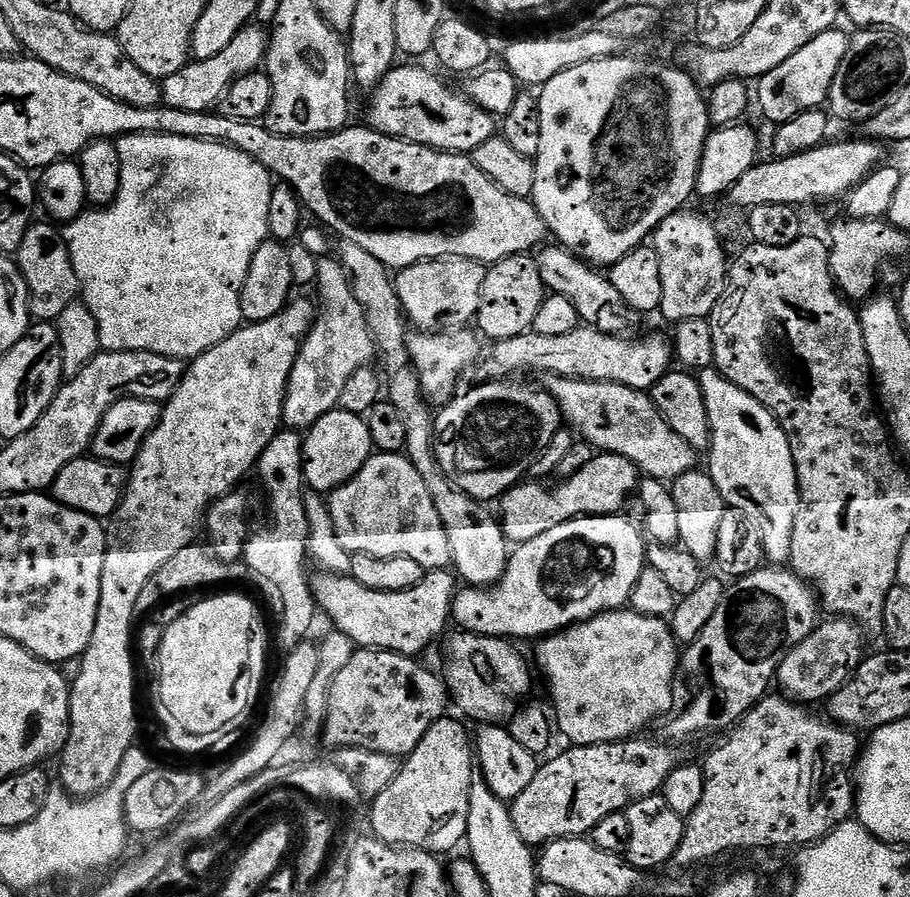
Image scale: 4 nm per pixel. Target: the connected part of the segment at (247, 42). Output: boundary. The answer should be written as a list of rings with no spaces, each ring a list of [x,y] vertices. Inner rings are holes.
[[[246,27],[236,35],[234,42],[230,42],[230,46],[226,46],[226,50],[214,54],[214,58],[193,59],[182,70],[178,70],[178,74],[170,74],[170,78],[162,82],[163,107],[187,112],[213,111],[224,99],[228,87],[234,81],[240,76],[249,76],[265,63],[268,54],[268,37],[269,33],[263,27]]]

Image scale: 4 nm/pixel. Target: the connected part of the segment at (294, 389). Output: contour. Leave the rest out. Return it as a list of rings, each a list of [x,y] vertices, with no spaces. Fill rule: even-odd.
[[[324,258],[320,260],[314,291],[320,295],[318,311],[312,321],[312,329],[304,337],[304,344],[300,347],[300,353],[294,362],[294,370],[290,374],[284,395],[283,423],[292,430],[312,428],[314,422],[318,422],[318,418],[322,418],[327,412],[333,411],[340,403],[342,386],[346,386],[350,374],[354,374],[354,370],[369,367],[376,356],[376,347],[372,341],[370,330],[366,326],[364,311],[358,302],[358,298],[354,298],[352,283],[348,281],[348,272],[345,271],[339,259]]]

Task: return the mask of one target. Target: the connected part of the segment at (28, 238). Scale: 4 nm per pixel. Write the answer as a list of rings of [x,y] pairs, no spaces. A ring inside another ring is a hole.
[[[34,222],[26,230],[14,259],[20,265],[20,273],[28,287],[28,311],[36,322],[55,322],[59,320],[66,306],[77,303],[80,283],[70,258],[70,250],[64,241],[63,231],[55,223]]]

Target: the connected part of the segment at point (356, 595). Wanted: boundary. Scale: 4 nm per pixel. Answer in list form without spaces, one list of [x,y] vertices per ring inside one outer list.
[[[432,570],[410,590],[379,592],[366,590],[351,574],[330,576],[320,574],[311,581],[312,596],[316,607],[332,619],[334,626],[360,650],[397,652],[403,656],[419,657],[423,648],[428,648],[452,620],[452,603],[458,591],[458,580],[451,571]]]

